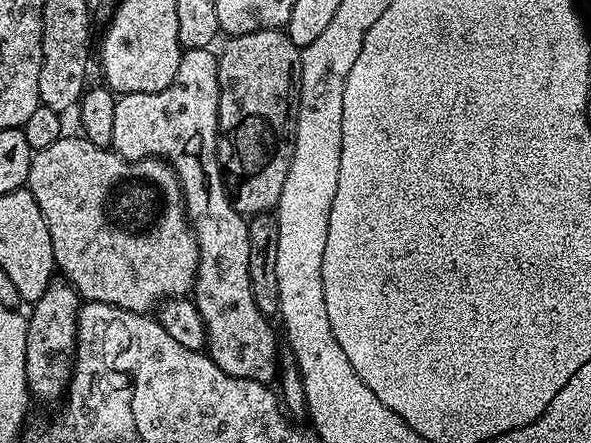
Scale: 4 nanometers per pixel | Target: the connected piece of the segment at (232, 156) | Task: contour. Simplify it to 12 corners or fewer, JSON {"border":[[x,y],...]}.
{"border":[[260,29],[220,50],[217,159],[234,207],[276,210],[301,49]]}

